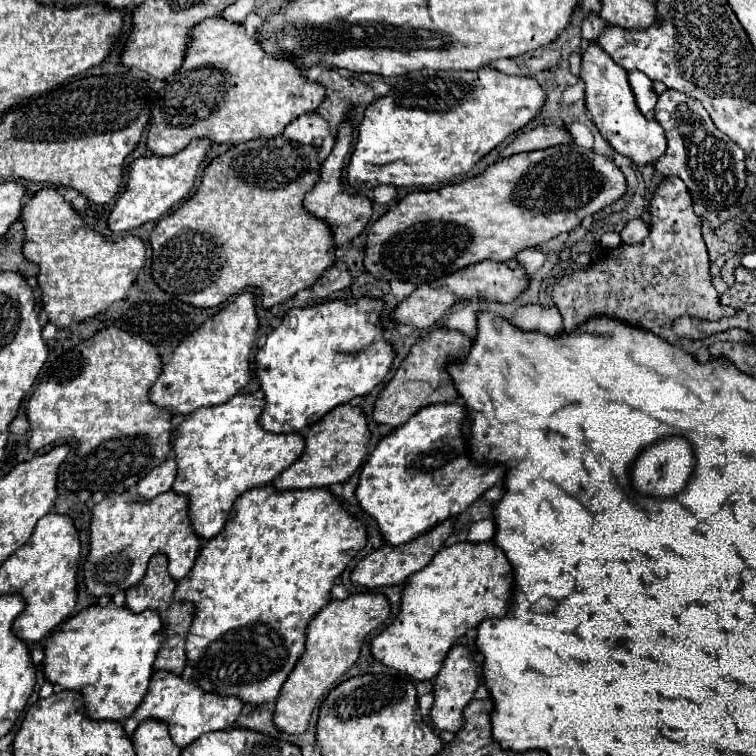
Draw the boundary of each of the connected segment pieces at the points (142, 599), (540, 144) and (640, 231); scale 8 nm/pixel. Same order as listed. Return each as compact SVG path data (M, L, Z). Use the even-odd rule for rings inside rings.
M164 554L154 556L148 562L148 572L134 588L126 592L126 608L132 612L144 612L144 610L156 610L162 620L162 646L154 660L154 670L168 670L172 674L180 674L186 666L186 654L184 654L184 642L186 632L194 618L194 604L192 602L178 602L174 600L174 588L176 580L168 574L168 558Z
M540 124L532 128L530 132L518 134L506 148L500 150L500 156L510 156L510 154L520 154L520 152L530 152L530 150L540 150L548 146L558 146L558 144L570 144L572 136L562 124Z
M634 218L630 222L626 222L622 234L622 242L624 244L638 244L648 236L648 222L644 222L642 218Z

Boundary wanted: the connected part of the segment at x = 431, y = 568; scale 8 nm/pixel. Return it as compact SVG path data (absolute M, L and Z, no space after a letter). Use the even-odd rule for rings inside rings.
M462 542L442 548L426 568L406 580L396 620L370 640L374 660L414 680L432 680L448 650L468 628L476 628L486 618L506 616L512 588L512 566L496 544Z

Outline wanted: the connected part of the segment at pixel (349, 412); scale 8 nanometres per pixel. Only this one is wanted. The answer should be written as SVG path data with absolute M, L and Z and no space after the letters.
M342 404L310 426L310 430L304 436L306 446L302 456L278 478L274 478L272 486L276 486L278 490L302 490L302 488L326 488L330 484L344 482L360 468L368 452L368 440L370 430L364 412L356 406Z

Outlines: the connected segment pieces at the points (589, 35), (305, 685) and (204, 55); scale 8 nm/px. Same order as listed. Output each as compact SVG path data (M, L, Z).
M588 14L584 20L582 20L582 38L586 42L594 42L598 40L602 28L604 28L604 20L598 16L598 14Z
M352 594L346 600L330 600L306 628L306 650L288 674L274 708L274 724L280 732L302 734L316 704L338 684L340 676L358 660L364 638L390 614L382 594Z
M218 16L206 18L190 30L190 42L182 68L170 76L152 102L150 128L146 146L154 156L170 156L188 146L194 138L208 138L216 144L238 144L256 138L274 138L282 134L284 126L300 114L312 112L324 100L324 88L300 76L300 68L290 60L268 56L258 44L256 36L244 24L226 22Z

